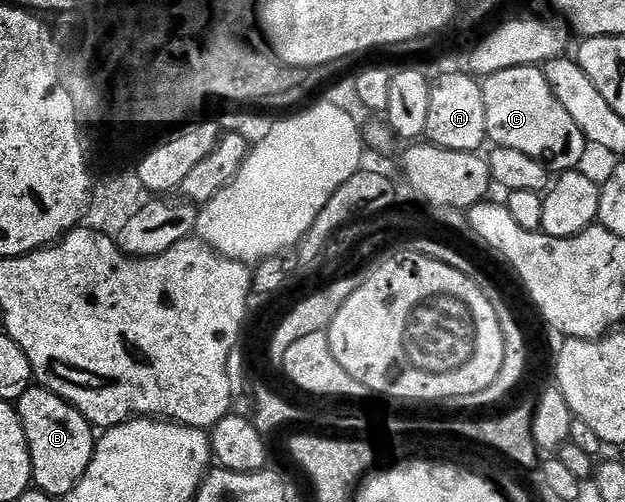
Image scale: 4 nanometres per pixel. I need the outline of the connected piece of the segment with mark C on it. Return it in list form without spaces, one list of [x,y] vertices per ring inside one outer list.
[[[536,65],[511,67],[484,78],[483,107],[487,107],[487,138],[496,148],[511,147],[523,151],[550,171],[573,171],[583,159],[587,144],[579,123],[555,99],[544,68]]]

